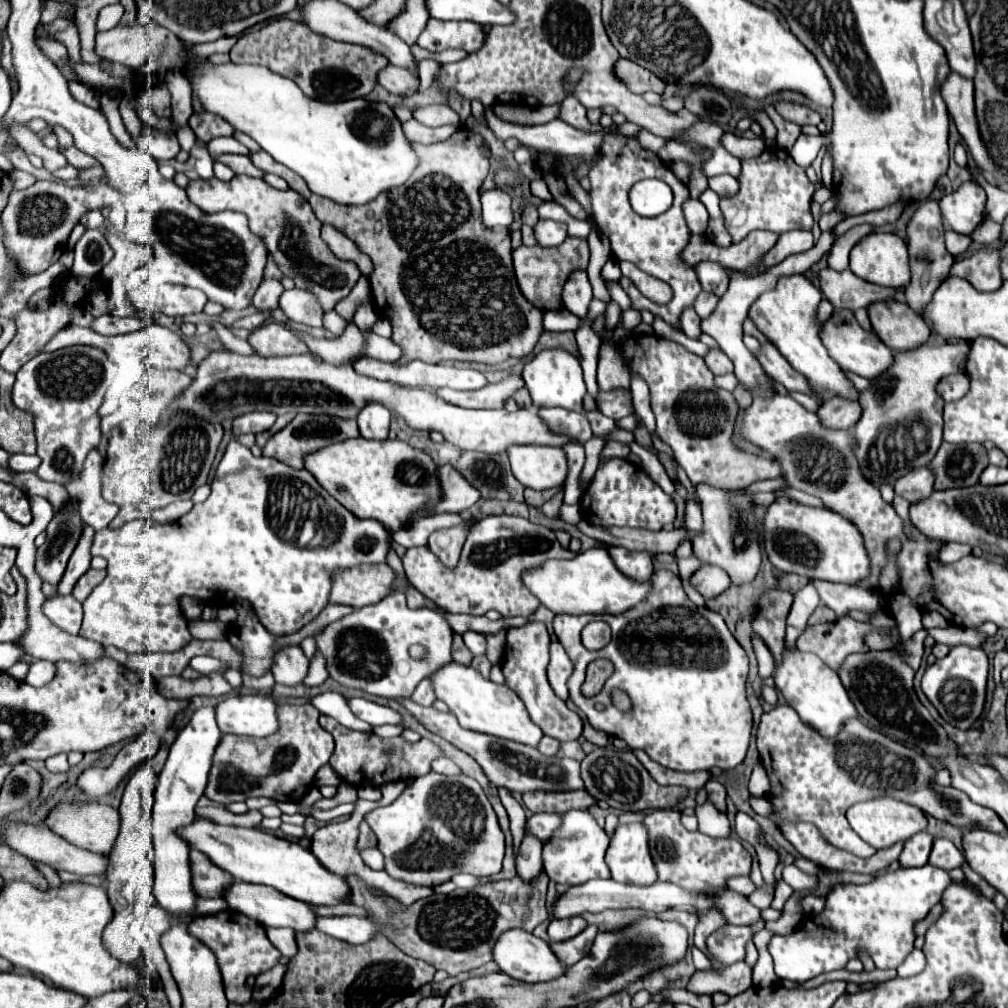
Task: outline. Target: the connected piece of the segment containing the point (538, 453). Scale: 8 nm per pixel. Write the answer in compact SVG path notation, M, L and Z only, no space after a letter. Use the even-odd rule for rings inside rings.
M510 446L508 458L516 480L532 490L558 488L566 480L566 456L556 446Z

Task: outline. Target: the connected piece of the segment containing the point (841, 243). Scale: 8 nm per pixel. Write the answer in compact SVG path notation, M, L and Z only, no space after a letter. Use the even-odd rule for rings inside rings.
M860 224L860 226L854 226L850 228L848 232L844 232L842 236L836 238L834 246L830 248L828 256L826 256L826 262L828 262L828 268L834 268L834 270L846 270L848 268L848 254L850 250L854 248L854 244L864 238L866 234L872 232L872 226L870 224Z

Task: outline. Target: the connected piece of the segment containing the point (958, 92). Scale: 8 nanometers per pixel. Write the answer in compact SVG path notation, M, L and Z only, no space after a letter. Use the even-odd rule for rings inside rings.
M950 72L950 78L942 84L942 98L952 114L960 136L966 140L968 150L972 152L978 168L998 172L998 166L986 154L986 146L980 138L976 114L974 114L974 86L972 80L962 78L960 74Z

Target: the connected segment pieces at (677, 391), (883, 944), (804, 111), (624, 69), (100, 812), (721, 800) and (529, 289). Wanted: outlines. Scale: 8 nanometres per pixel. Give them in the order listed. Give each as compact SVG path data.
M632 334L622 346L622 356L630 372L638 372L648 382L658 422L656 434L674 450L678 464L686 470L692 484L708 482L710 486L722 486L722 490L740 490L756 480L782 476L780 464L774 458L744 454L734 448L732 434L738 404L730 392L714 386L714 374L700 356L654 334Z
M926 864L922 868L898 868L898 870L880 874L872 882L860 884L860 886L836 884L830 890L830 894L826 896L826 904L824 904L822 912L810 914L804 920L804 924L798 930L794 930L792 934L770 938L768 952L774 960L776 976L782 980L790 980L790 982L806 982L822 972L844 968L848 960L858 958L860 950L864 950L874 960L876 968L880 968L880 970L898 968L914 948L914 938L916 938L914 924L924 920L928 916L928 912L942 900L942 894L946 890L946 886L950 886L950 882L956 882L956 880L952 880L946 870Z
M778 100L774 102L774 108L776 112L788 120L788 122L794 122L794 124L820 124L822 118L816 110L810 110L808 106L802 106L802 104L794 104L794 102L786 102L786 100Z
M620 60L616 64L616 74L636 94L644 94L648 90L652 90L656 94L662 94L664 92L664 86L666 86L658 76L650 74L646 68L642 68L642 66L638 66L638 64L630 62L630 60Z
M60 802L50 810L50 814L44 820L44 826L48 826L60 838L64 838L66 842L78 848L98 852L98 854L110 854L112 844L118 836L120 816L116 808L98 802Z
M712 778L704 788L708 792L708 802L712 802L722 814L726 814L726 790L724 790L724 786Z
M566 238L562 246L554 248L542 248L542 246L520 246L512 252L512 264L514 264L514 274L518 278L518 286L524 294L524 298L538 306L538 310L558 310L562 308L562 286L572 270L586 268L588 266L588 242L584 238Z

